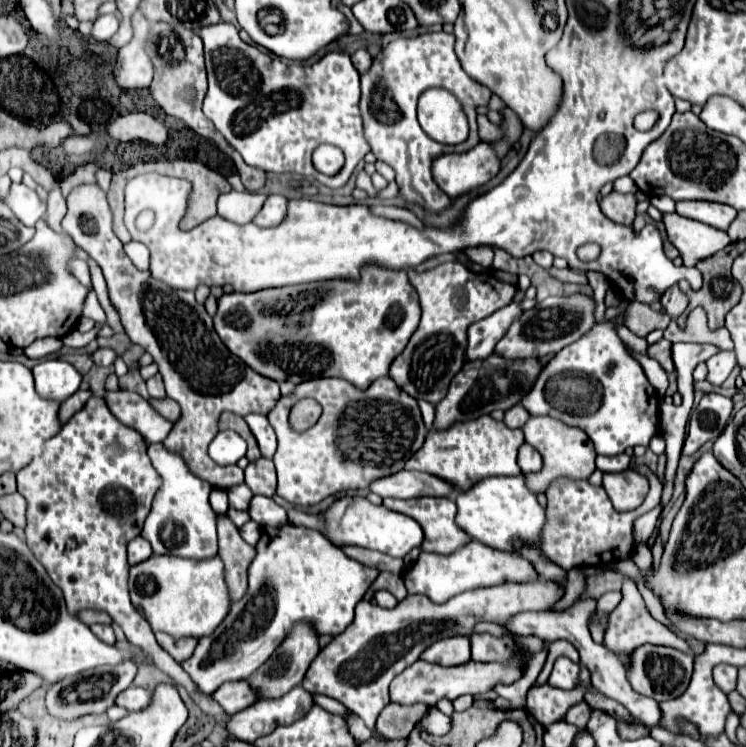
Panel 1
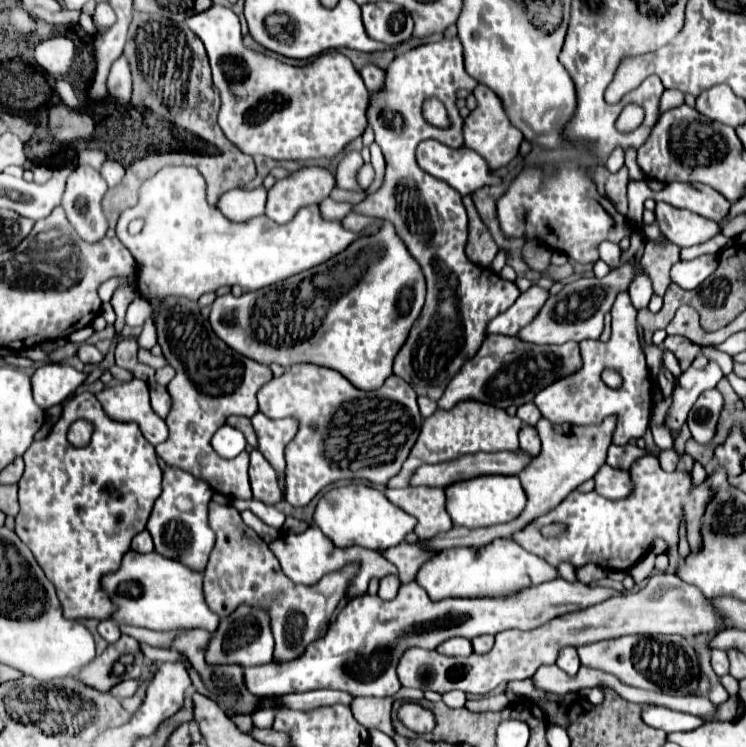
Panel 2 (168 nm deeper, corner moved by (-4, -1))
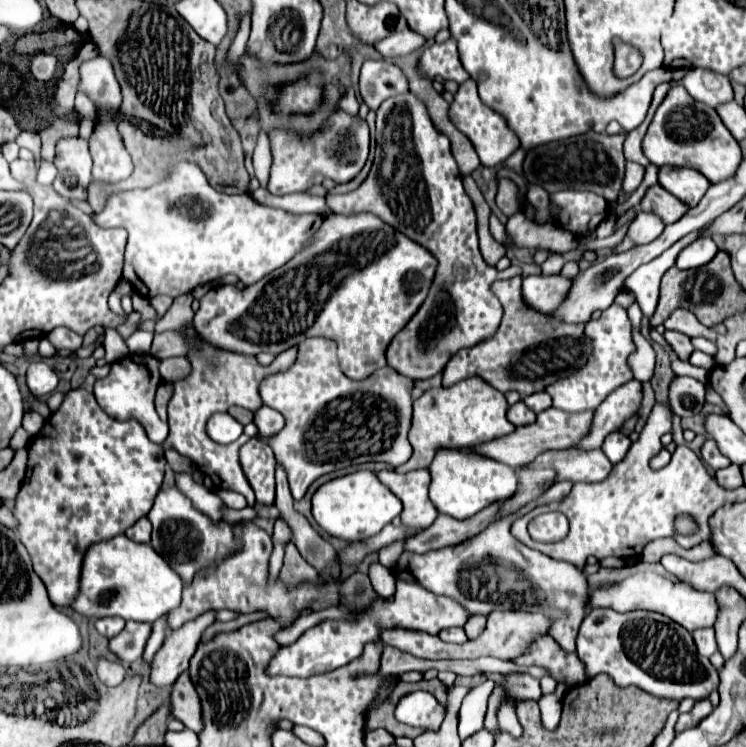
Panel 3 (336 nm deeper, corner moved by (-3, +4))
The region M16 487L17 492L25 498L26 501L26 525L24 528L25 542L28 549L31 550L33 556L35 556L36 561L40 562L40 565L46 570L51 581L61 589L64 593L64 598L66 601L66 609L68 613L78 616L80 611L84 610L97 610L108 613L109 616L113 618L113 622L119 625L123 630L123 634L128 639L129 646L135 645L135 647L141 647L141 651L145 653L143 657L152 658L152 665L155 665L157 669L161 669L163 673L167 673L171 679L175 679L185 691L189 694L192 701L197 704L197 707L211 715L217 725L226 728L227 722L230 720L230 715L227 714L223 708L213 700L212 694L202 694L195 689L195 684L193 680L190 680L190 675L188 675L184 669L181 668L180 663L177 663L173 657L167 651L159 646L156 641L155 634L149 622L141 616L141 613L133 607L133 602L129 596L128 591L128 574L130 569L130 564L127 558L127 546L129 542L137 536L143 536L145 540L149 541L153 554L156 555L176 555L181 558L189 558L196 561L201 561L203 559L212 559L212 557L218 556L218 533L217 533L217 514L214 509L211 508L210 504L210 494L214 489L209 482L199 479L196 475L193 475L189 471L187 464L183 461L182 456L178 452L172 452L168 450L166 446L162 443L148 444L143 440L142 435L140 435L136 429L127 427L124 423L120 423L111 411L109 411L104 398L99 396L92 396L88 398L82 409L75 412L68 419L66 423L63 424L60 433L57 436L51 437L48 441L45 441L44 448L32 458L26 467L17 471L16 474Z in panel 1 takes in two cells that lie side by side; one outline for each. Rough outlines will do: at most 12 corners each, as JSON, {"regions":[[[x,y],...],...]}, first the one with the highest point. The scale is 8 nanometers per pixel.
{"regions":[[[88,398],[17,471],[25,542],[68,613],[108,613],[226,728],[128,591],[162,484]],[[148,444],[162,484],[140,536],[156,555],[218,556],[213,486]]]}

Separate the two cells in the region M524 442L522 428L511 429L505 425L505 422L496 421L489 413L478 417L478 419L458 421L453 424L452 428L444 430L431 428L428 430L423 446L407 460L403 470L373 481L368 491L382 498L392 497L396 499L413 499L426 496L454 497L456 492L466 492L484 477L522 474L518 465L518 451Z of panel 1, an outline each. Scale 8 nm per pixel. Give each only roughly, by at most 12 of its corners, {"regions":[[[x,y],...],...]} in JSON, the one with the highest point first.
{"regions":[[[489,413],[431,428],[404,468],[466,492],[522,474],[522,428]],[[403,468],[373,481],[382,498],[454,497],[459,490],[431,473]]]}

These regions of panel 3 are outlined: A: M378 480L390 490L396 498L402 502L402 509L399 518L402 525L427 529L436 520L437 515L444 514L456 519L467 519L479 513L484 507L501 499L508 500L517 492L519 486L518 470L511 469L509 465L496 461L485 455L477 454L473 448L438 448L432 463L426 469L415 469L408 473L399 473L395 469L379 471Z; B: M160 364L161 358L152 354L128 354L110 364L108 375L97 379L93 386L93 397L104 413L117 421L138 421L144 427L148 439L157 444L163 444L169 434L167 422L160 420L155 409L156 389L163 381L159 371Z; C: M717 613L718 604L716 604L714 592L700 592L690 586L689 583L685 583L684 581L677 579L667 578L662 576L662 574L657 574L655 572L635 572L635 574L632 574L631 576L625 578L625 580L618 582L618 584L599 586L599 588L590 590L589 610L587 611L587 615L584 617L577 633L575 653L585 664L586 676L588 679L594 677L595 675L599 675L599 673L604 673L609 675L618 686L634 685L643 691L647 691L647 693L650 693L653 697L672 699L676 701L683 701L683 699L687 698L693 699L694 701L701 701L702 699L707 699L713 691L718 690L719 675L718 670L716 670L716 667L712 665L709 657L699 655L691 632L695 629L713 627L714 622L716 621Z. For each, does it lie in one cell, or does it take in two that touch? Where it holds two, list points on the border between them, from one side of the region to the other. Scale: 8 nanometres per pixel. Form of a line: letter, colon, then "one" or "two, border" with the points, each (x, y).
A: two, border (427, 468), (430, 476), (428, 486), (429, 500), (439, 513)
B: one
C: two, border (589, 608), (603, 606), (619, 612), (639, 608), (655, 610), (669, 616), (690, 632)

